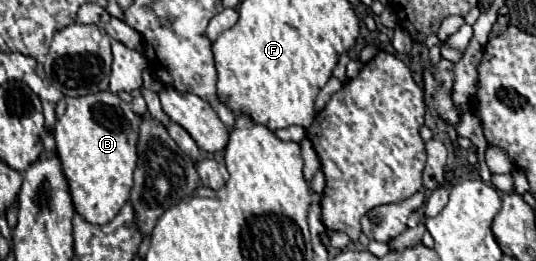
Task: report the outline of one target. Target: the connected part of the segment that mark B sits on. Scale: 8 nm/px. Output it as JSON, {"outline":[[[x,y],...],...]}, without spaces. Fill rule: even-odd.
{"outline":[[[109,90],[79,98],[63,98],[57,102],[55,112],[57,156],[69,180],[73,206],[87,222],[107,224],[129,200],[129,192],[133,188],[141,120],[131,110],[131,104],[123,102]]]}

